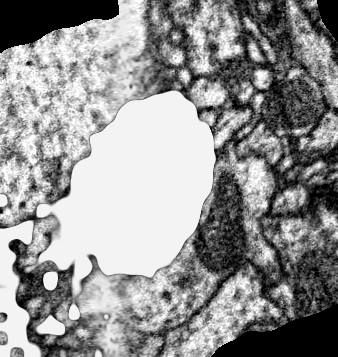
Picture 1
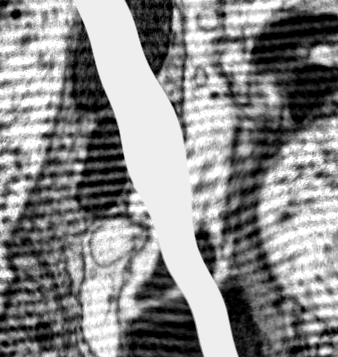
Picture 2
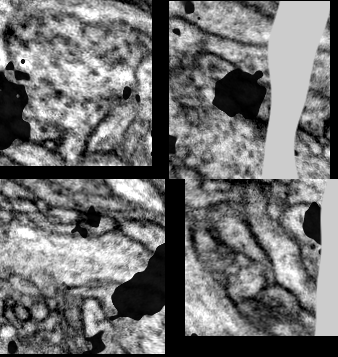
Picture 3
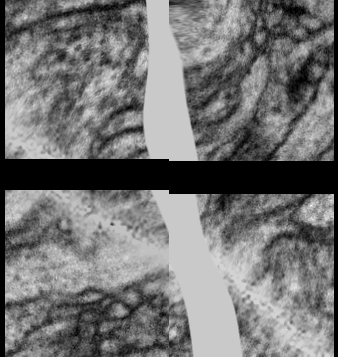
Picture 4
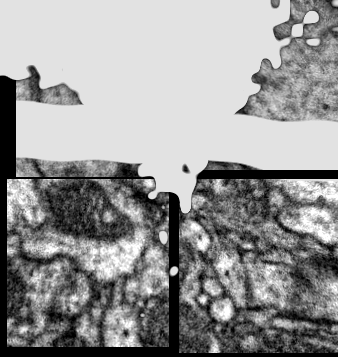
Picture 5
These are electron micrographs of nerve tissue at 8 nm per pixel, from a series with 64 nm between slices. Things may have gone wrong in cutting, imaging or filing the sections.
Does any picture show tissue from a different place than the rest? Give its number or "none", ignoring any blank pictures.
2

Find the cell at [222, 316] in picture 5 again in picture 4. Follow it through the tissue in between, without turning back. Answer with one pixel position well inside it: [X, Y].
[118, 310]

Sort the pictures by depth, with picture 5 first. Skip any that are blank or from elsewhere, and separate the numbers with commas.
5, 1, 4, 3

